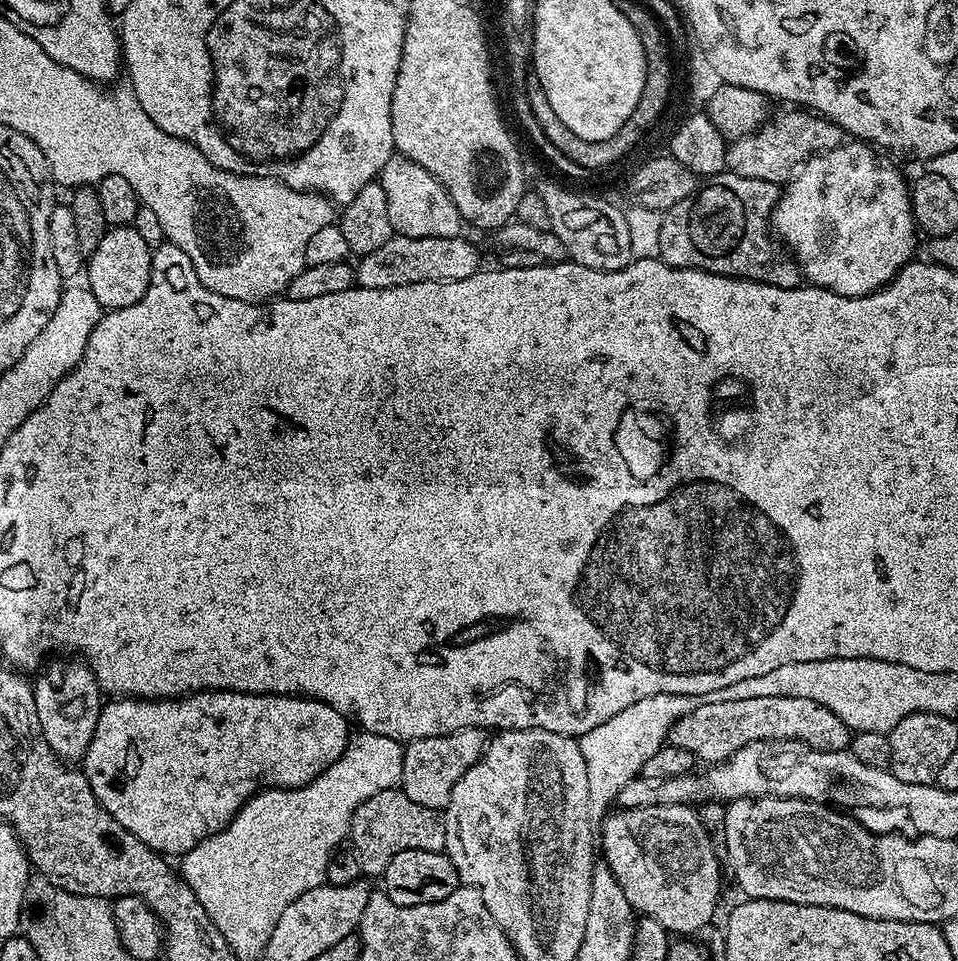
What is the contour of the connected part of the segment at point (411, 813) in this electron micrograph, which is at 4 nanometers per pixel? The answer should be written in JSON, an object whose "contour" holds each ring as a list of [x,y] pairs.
{"contour":[[[399,787],[387,788],[374,794],[374,798],[366,798],[366,802],[354,810],[350,844],[351,840],[350,848],[361,873],[365,877],[379,877],[386,870],[390,858],[404,850],[441,853],[444,849],[443,821],[437,809],[414,804]]]}

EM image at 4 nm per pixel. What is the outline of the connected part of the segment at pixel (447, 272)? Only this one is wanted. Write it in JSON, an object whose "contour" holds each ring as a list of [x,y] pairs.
{"contour":[[[393,235],[392,239],[388,240],[370,254],[359,257],[358,263],[354,268],[354,280],[359,287],[362,288],[393,288],[394,286],[406,286],[407,284],[413,284],[414,282],[443,282],[446,280],[461,280],[462,278],[470,278],[470,274],[481,271],[482,264],[480,264],[480,256],[476,253],[476,248],[472,244],[467,244],[464,238],[455,236],[447,240],[446,238],[410,238],[408,236]]]}

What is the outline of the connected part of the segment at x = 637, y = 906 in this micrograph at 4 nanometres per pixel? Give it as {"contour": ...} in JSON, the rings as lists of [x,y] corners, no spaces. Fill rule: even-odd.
{"contour":[[[627,813],[611,816],[603,821],[604,856],[625,902],[669,934],[706,927],[716,912],[716,895],[720,892],[715,854],[707,852],[680,824],[668,820],[628,824]]]}

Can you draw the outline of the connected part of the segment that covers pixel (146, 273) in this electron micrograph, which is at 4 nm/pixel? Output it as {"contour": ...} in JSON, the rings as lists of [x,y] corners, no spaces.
{"contour":[[[112,226],[105,231],[98,246],[86,260],[86,287],[99,302],[101,309],[134,306],[146,294],[152,269],[152,252],[134,226]]]}

